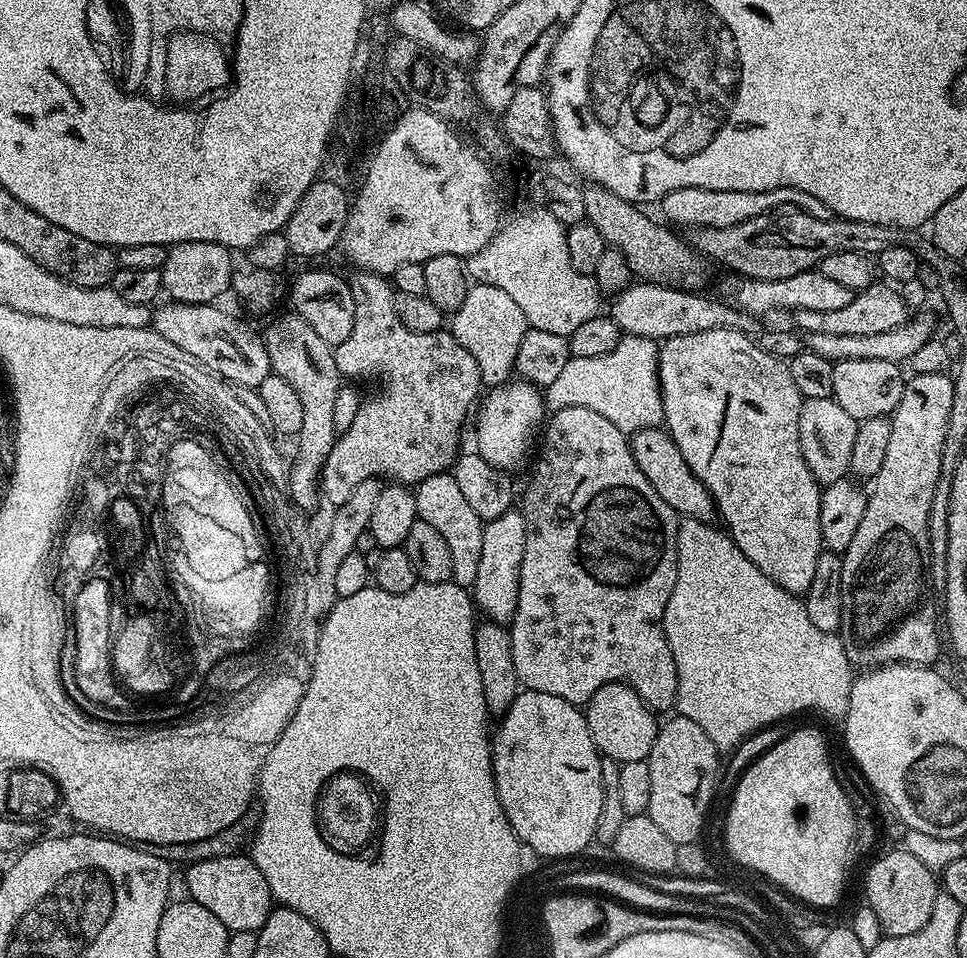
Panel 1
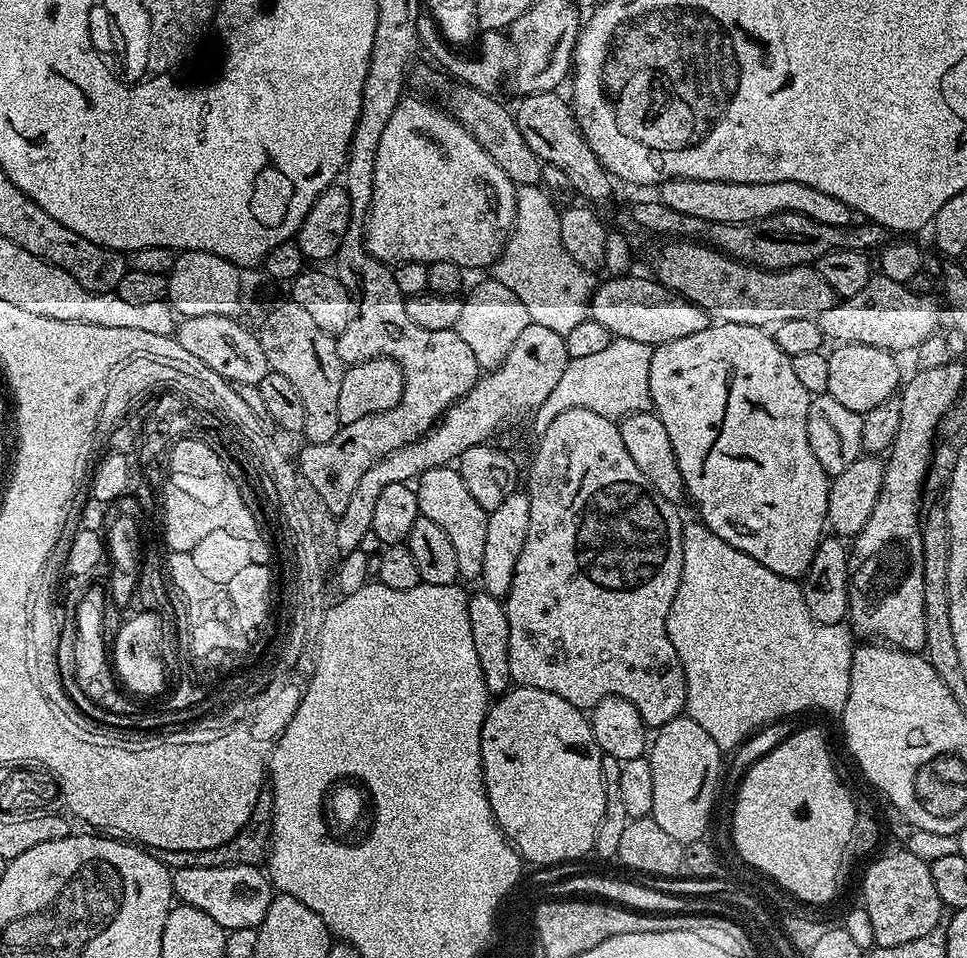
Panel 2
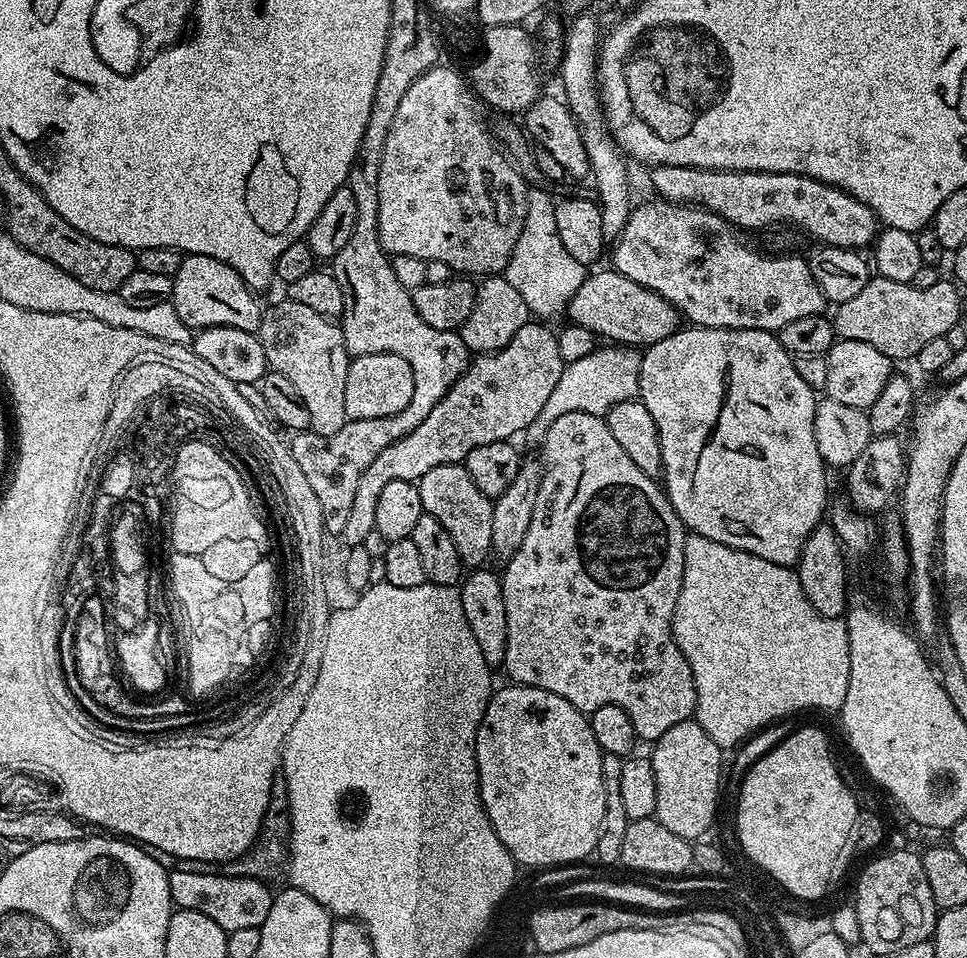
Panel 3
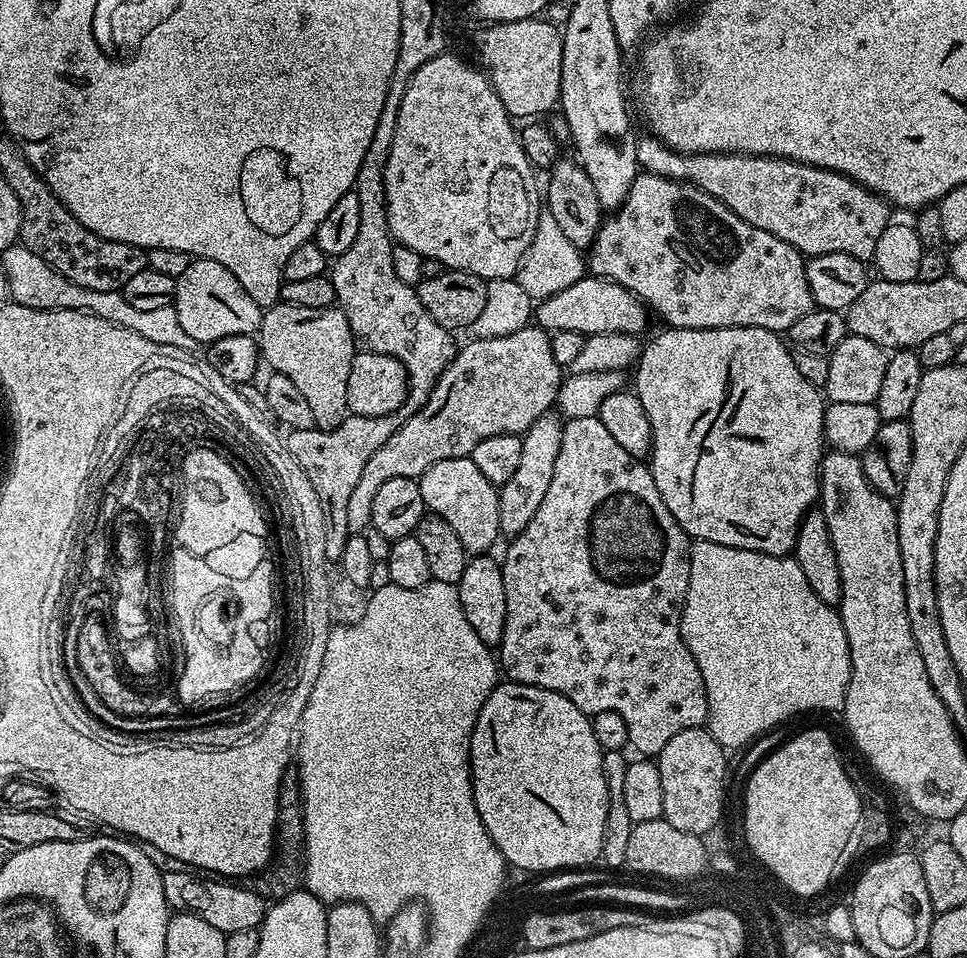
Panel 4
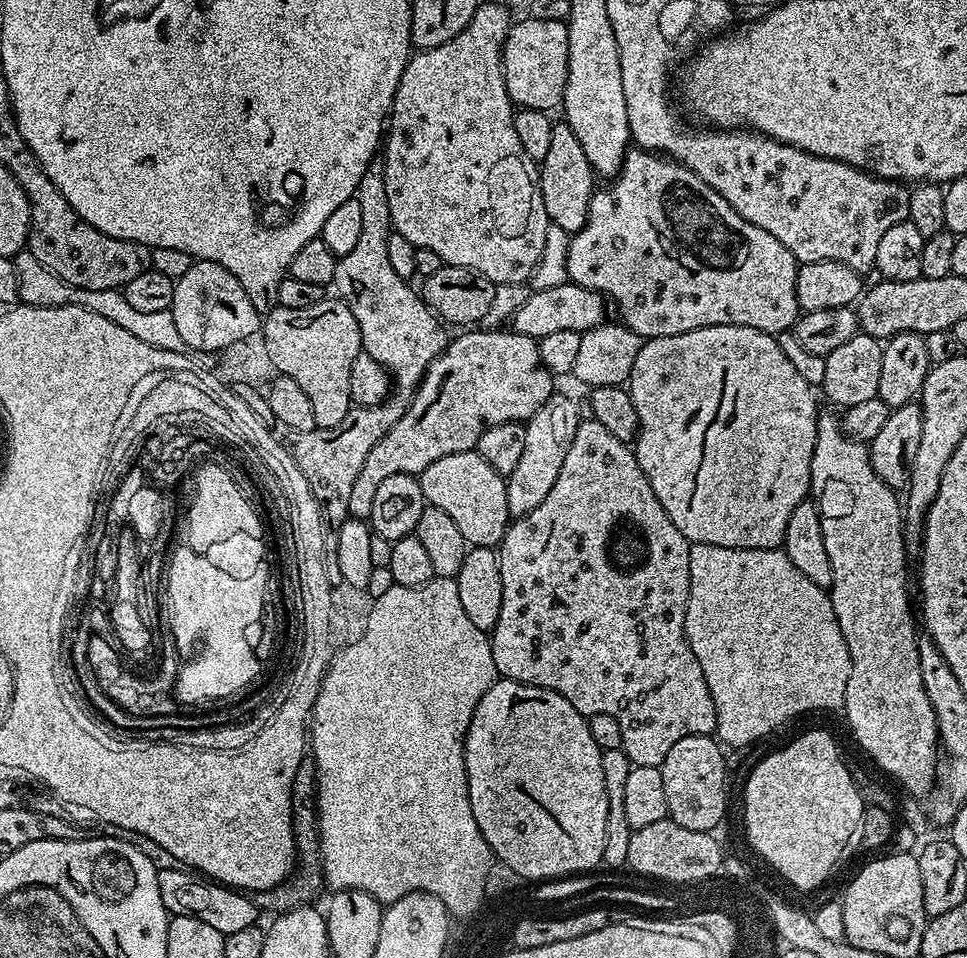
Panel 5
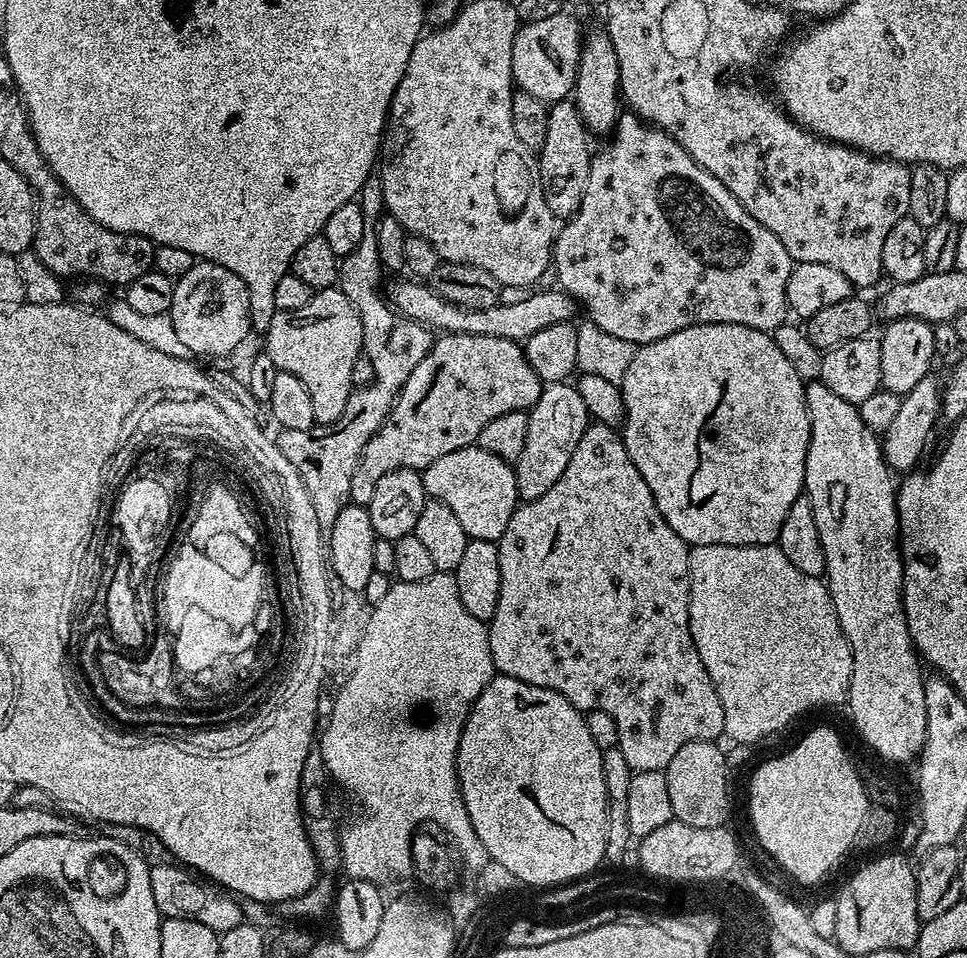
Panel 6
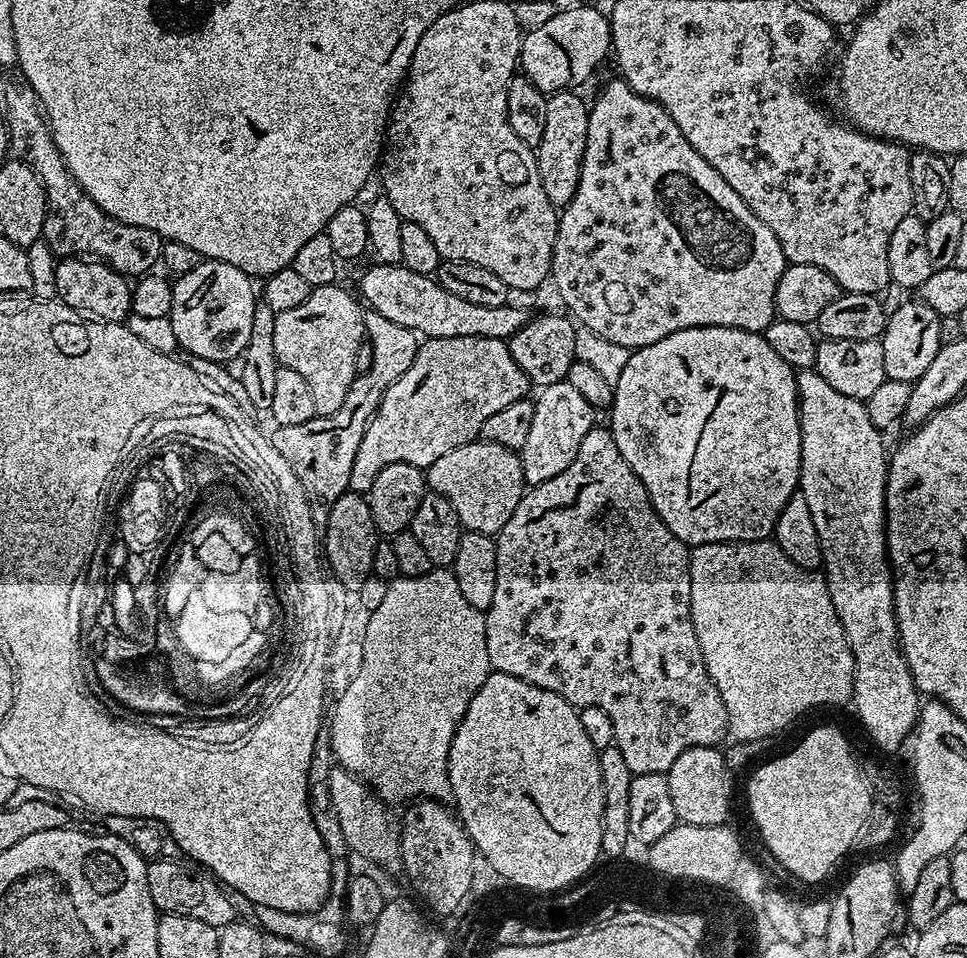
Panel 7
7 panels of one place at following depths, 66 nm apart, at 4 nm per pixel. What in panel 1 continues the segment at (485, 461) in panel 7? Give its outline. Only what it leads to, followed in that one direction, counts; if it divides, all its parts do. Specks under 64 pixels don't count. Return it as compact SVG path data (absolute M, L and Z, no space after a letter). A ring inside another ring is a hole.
M439 472L426 478L421 484L415 485L414 491L416 493L417 517L430 522L430 526L434 526L434 530L438 530L438 534L442 534L442 539L446 541L446 547L450 550L451 583L471 589L478 578L478 561L482 559L482 534L485 521L480 520L478 514L474 514L474 509L470 506L470 502L466 502L466 497L462 494L458 482L448 472Z

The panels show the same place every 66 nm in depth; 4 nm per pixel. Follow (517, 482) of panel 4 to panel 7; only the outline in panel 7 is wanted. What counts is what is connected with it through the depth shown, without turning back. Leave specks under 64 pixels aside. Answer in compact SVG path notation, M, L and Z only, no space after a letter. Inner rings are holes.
M567 380L550 385L539 395L540 397L535 397L534 400L536 406L534 422L530 426L530 435L526 437L526 446L522 446L518 450L522 462L524 483L528 486L541 484L550 478L558 478L558 474L562 474L562 470L566 470L566 466L570 466L570 462L574 462L574 458L578 454L578 446L582 446L582 438L586 438L588 431L594 427L594 420L592 420L594 409L590 406L590 402L586 402L586 398L582 398L582 394L578 394L578 390L574 390L574 386L570 386Z

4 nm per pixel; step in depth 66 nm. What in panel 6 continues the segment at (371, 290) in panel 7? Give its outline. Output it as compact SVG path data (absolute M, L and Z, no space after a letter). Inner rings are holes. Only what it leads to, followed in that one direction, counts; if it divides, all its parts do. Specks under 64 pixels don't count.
M396 278L392 285L387 285L386 299L397 312L401 312L406 318L424 325L429 330L435 330L440 334L478 334L486 338L506 338L523 342L528 340L538 330L546 330L546 326L562 324L573 319L572 315L578 312L578 305L567 292L533 291L532 296L519 303L499 303L490 306L490 310L466 310L462 306L454 306L446 302L427 283L417 282L412 278Z

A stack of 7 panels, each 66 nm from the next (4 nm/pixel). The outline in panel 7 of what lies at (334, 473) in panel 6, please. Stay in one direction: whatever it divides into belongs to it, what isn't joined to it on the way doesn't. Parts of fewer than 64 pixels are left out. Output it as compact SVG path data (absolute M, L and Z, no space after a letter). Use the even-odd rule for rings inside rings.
M371 310L364 314L364 334L366 342L372 347L370 368L356 373L342 407L329 416L316 415L310 418L310 422L298 422L298 426L279 426L275 429L276 433L270 436L274 450L278 450L298 478L307 515L312 515L311 527L316 530L323 530L328 525L334 502L349 491L350 469L354 467L354 454L358 454L362 434L366 434L366 426L370 426L386 390L390 390L390 386L394 386L394 382L410 370L410 362L414 362L421 345L417 333L411 328L398 326L390 322L390 318L382 318L382 314Z

